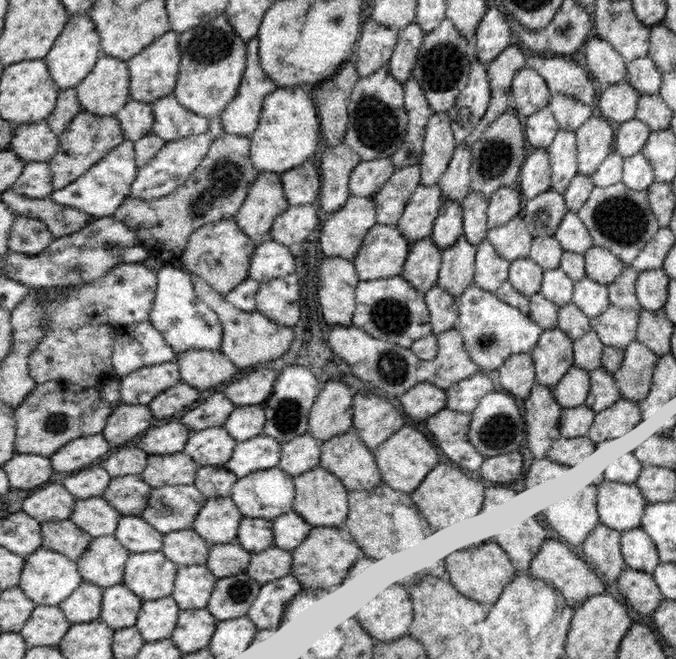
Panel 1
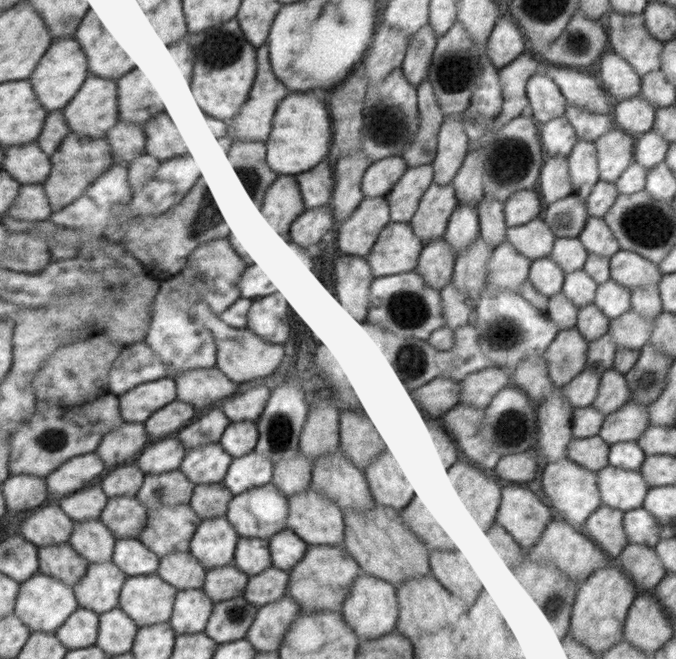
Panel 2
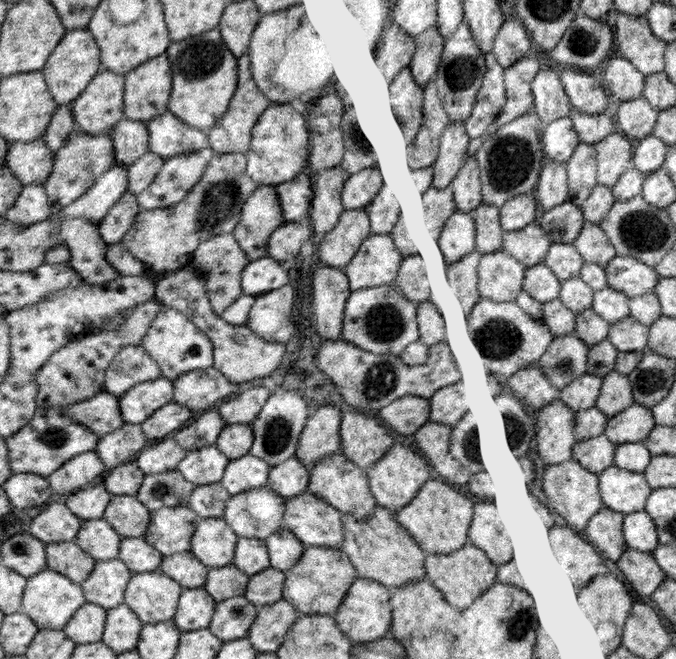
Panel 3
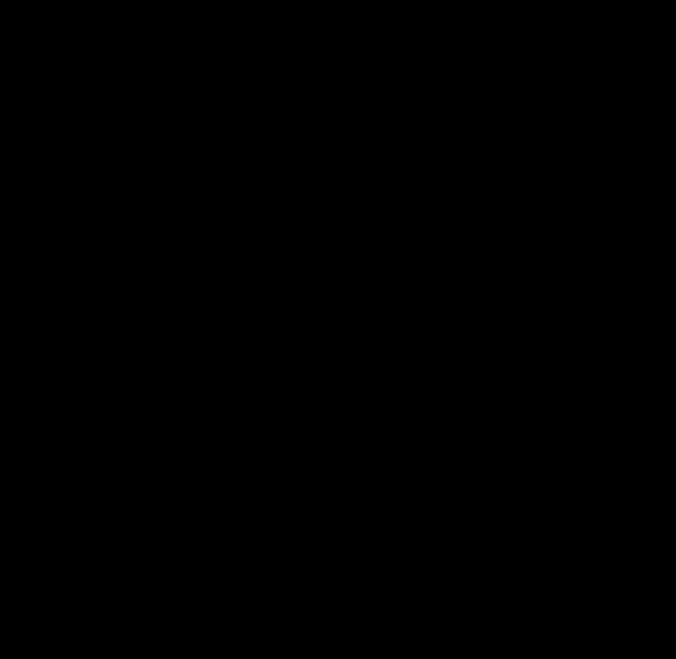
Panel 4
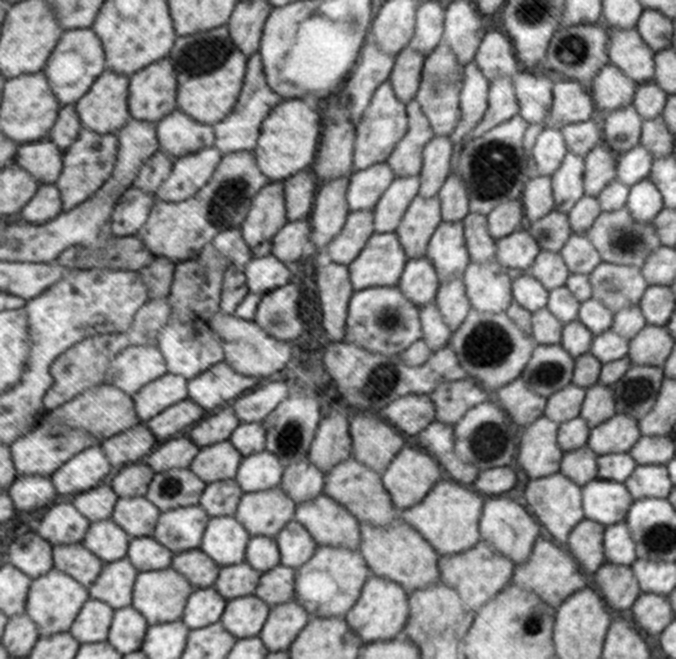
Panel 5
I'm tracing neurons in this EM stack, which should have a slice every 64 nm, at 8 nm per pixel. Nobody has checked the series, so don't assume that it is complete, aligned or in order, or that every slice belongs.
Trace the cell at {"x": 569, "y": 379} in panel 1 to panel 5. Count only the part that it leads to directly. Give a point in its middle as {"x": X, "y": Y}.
{"x": 562, "y": 407}

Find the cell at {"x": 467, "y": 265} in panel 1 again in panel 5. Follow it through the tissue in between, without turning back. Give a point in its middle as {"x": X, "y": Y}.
{"x": 453, "y": 302}

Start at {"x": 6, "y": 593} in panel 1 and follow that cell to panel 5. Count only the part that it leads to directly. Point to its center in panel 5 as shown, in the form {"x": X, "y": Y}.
{"x": 22, "y": 636}

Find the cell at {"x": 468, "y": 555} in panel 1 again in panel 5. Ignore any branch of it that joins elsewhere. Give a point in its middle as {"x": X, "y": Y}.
{"x": 480, "y": 576}

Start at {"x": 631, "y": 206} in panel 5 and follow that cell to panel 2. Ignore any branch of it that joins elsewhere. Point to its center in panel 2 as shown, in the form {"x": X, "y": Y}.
{"x": 661, "y": 185}

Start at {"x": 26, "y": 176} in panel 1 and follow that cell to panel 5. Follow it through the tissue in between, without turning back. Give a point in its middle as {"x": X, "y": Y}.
{"x": 48, "y": 204}

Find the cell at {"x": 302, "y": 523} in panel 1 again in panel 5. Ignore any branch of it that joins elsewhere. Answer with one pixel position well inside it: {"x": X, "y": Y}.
{"x": 298, "y": 546}

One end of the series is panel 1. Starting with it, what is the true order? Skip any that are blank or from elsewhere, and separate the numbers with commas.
1, 2, 3, 5

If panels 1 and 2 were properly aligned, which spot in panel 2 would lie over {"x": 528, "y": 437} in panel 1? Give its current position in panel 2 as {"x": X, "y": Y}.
{"x": 543, "y": 435}

